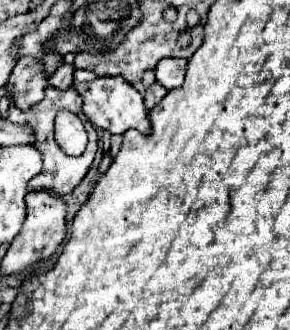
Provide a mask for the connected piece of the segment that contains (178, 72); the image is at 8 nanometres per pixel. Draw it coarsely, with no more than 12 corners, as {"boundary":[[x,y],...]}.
{"boundary":[[162,58],[156,80],[166,90],[184,82],[182,58]]}

